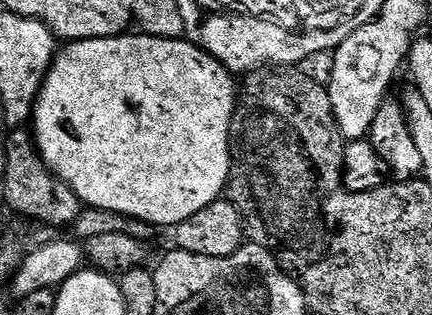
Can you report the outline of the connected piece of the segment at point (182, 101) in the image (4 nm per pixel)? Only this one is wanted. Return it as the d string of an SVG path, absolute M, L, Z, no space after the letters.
M126 33L110 39L79 39L69 41L53 57L49 72L45 74L39 90L36 92L37 104L33 107L33 127L31 134L37 140L37 151L41 159L58 175L77 196L85 207L98 207L111 213L126 215L144 223L153 224L154 228L176 228L177 224L187 221L191 213L199 213L207 205L222 198L229 182L229 126L239 106L239 87L233 80L232 71L209 55L196 42L188 38L164 39L144 33Z

